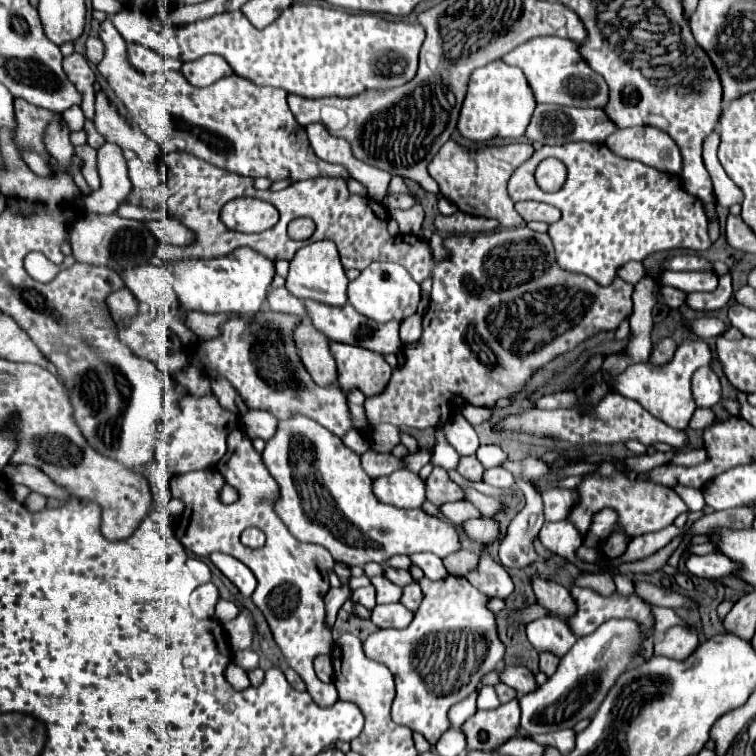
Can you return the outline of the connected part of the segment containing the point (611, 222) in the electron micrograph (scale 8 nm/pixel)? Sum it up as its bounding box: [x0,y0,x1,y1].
[507,142,711,284]

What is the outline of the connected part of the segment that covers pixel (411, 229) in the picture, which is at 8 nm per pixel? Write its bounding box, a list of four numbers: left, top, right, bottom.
[391,204,423,234]

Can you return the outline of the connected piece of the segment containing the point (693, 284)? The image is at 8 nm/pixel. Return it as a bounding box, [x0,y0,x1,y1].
[663,272,719,292]

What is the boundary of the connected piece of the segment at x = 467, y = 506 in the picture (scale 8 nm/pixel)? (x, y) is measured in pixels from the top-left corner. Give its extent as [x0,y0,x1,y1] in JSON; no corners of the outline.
[439,500,481,524]

